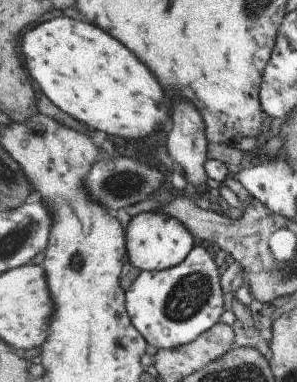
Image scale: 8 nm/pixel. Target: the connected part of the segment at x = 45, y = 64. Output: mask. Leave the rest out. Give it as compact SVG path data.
M53 18L25 34L23 52L29 76L60 110L93 130L125 140L141 140L167 120L165 94L155 78L109 32L81 20Z

